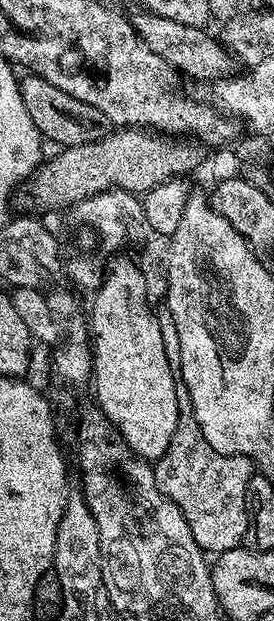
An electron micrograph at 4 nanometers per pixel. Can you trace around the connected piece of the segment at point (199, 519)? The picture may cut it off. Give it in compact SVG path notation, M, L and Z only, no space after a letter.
M156 307L155 316L160 321L161 342L165 342L165 359L173 373L179 411L177 430L173 430L169 450L165 450L163 457L153 464L157 486L179 507L181 514L185 514L185 522L189 522L189 530L193 530L193 538L204 553L233 550L243 544L243 535L247 533L245 490L253 474L253 465L249 458L226 456L205 442L205 434L201 434L185 378L181 374L181 338L177 338L177 326L168 318L166 307Z

